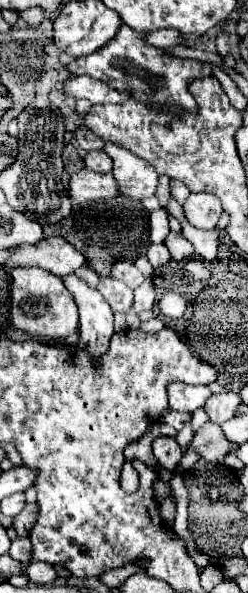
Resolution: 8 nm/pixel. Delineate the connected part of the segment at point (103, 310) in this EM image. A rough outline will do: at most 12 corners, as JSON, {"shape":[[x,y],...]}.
{"shape":[[78,275],[64,287],[80,307],[78,347],[102,355],[114,335],[108,301]]}

